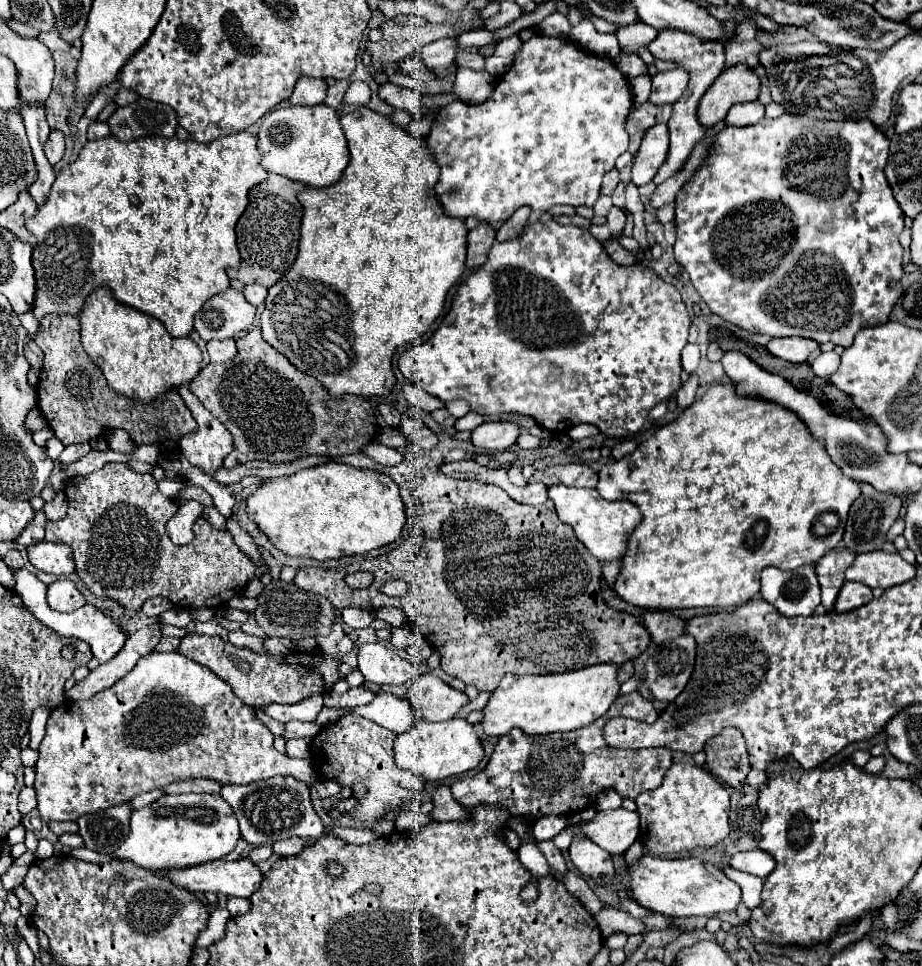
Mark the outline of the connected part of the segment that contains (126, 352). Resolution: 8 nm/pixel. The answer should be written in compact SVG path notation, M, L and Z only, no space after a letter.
M105 288L87 298L79 322L85 352L99 366L107 384L127 398L151 404L167 390L189 384L201 370L201 350L191 338L173 338L157 318L117 302Z

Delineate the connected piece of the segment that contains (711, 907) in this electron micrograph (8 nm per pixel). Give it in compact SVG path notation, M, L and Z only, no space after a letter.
M641 856L633 866L627 866L627 874L621 882L631 890L631 898L651 910L665 916L713 916L719 912L735 910L741 902L741 888L729 880L715 864L701 862L699 858L657 858Z

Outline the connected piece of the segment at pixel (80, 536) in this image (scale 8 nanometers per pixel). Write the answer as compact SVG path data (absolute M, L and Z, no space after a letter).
M105 464L89 476L69 478L65 482L65 496L69 502L67 514L57 522L49 520L45 524L45 540L69 544L73 550L75 572L87 590L95 596L115 600L125 610L127 618L133 618L135 612L141 610L141 604L153 596L163 596L171 604L189 610L223 608L233 596L239 596L251 580L249 574L253 574L253 562L237 550L229 532L215 530L205 518L195 520L193 542L185 546L171 542L165 524L177 514L177 504L157 490L157 480L151 474L137 474L125 464Z

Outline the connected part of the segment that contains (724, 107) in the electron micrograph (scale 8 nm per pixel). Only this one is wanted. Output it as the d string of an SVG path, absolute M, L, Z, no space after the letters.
M745 64L723 70L703 94L697 106L697 120L705 128L715 126L717 122L725 120L733 104L757 100L759 86L759 78Z

